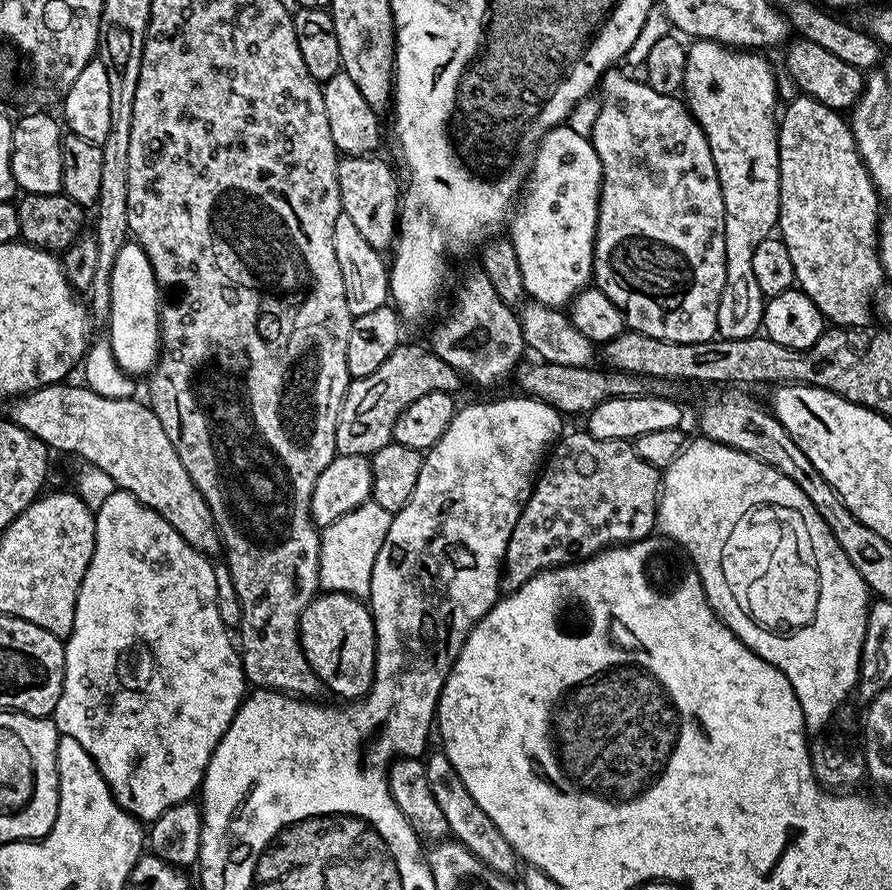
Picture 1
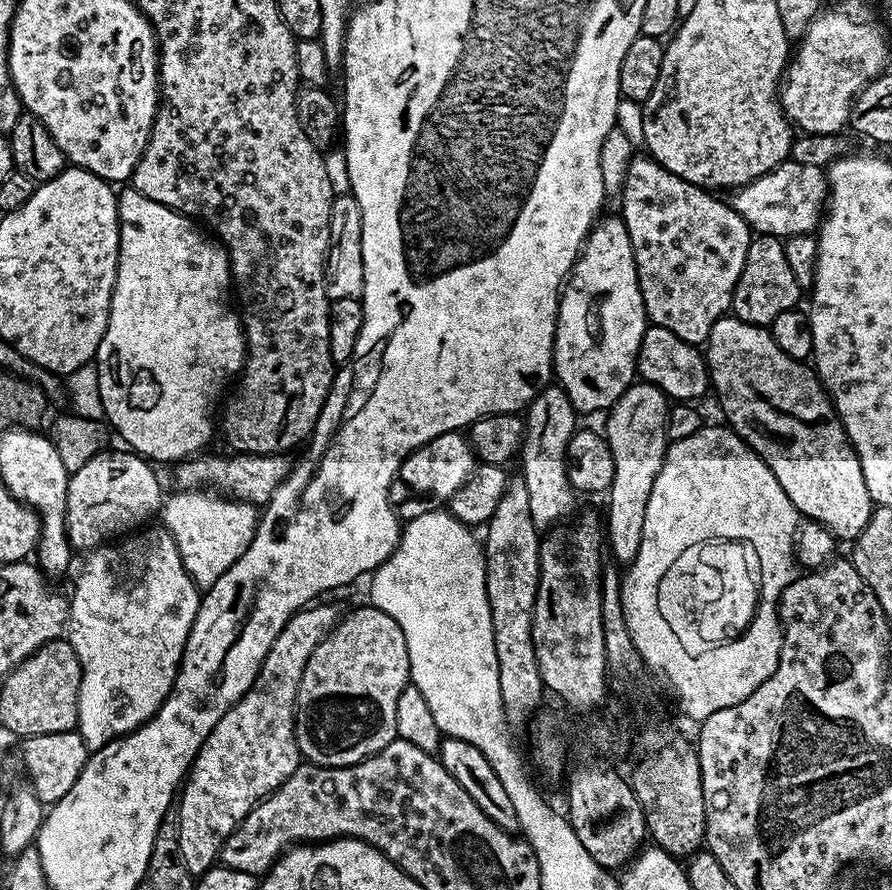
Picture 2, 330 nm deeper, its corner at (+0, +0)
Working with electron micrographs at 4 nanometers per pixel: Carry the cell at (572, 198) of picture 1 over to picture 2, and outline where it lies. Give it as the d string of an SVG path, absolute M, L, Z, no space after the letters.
M619 215L606 216L597 219L588 233L564 281L556 315L554 376L580 414L603 413L634 383L638 376L636 355L646 327L630 234Z

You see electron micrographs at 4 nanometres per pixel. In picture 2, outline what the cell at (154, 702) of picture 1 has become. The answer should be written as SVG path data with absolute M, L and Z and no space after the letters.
M163 526L152 527L145 527L135 534L129 534L115 542L109 542L101 547L91 549L87 553L88 561L81 566L80 573L76 576L76 589L73 590L72 596L70 592L66 639L74 646L74 654L78 654L78 662L82 666L76 728L90 750L104 748L110 741L116 740L120 736L128 736L134 730L141 728L164 704L164 699L172 695L174 678L176 672L180 669L180 659L184 653L190 630L194 626L194 618L200 609L201 589L197 588L195 582L190 578L190 574L186 574L186 566L182 566L182 554L178 554L178 546L174 542L174 538L167 528Z

